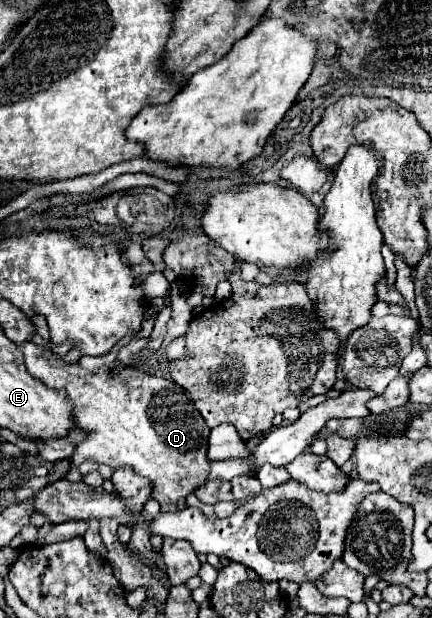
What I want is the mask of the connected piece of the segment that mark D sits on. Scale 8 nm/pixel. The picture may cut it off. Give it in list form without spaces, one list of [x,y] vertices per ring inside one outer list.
[[[35,343],[19,347],[33,377],[51,389],[67,389],[69,399],[75,403],[77,427],[89,431],[89,437],[77,445],[71,457],[75,467],[87,459],[99,465],[105,463],[111,469],[129,467],[149,479],[153,487],[149,497],[161,505],[161,511],[181,511],[187,507],[185,499],[203,487],[209,475],[207,439],[211,429],[183,387],[171,379],[121,365],[121,361],[89,371],[79,363],[65,363],[59,355]]]

